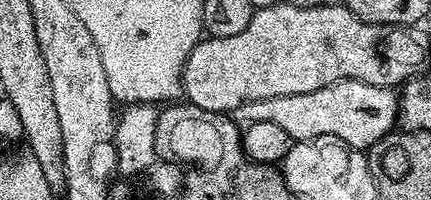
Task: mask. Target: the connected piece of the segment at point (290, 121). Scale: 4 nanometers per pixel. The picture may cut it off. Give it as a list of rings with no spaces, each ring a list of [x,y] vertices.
[[[357,80],[334,82],[317,92],[297,96],[269,96],[245,102],[237,111],[240,123],[269,120],[277,124],[295,142],[304,142],[317,136],[337,136],[354,150],[368,151],[377,140],[392,133],[397,126],[399,94],[390,86],[374,86]]]

